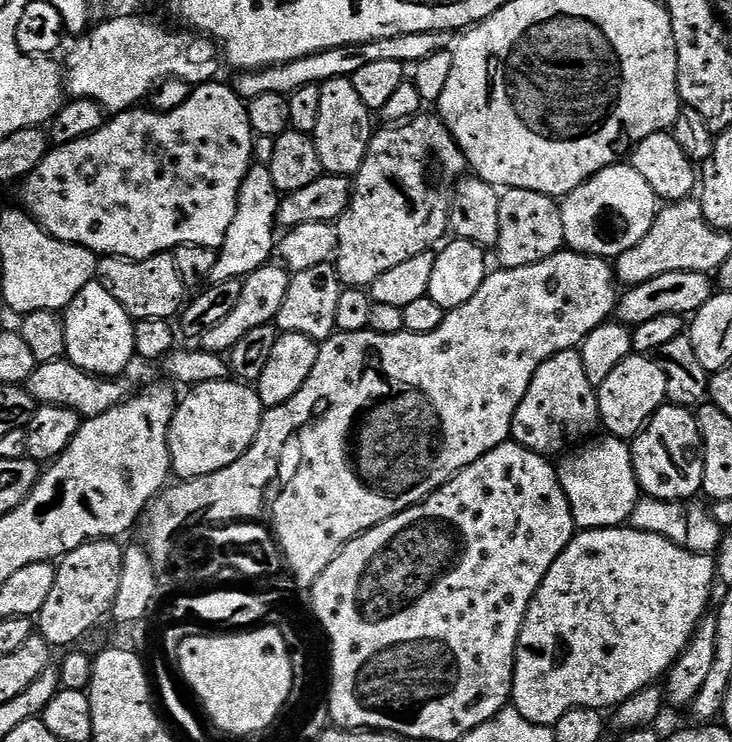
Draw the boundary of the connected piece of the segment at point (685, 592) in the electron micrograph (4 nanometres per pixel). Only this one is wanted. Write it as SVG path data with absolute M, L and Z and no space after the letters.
M631 526L590 528L577 531L566 546L566 550L562 550L560 557L554 562L554 566L550 566L550 570L546 570L546 578L542 578L542 582L526 610L526 618L522 622L522 630L516 647L516 669L512 683L511 707L520 711L522 718L526 718L530 722L555 726L562 718L562 714L575 708L612 710L617 704L626 702L626 698L638 694L638 690L653 687L661 677L670 671L674 661L679 658L682 650L690 642L690 638L696 633L696 627L700 625L700 621L709 611L708 599L712 596L712 584L716 583L716 562L711 555L694 553L683 544L675 544L666 538L658 538L658 534L646 534Z

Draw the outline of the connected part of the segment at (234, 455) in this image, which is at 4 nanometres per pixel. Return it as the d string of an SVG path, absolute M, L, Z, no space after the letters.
M235 378L198 384L185 392L168 427L172 472L181 481L202 478L238 462L254 442L266 411L255 387Z

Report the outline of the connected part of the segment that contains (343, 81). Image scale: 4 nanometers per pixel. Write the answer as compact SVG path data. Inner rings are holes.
M347 76L334 78L320 85L322 103L318 110L318 126L314 133L318 158L322 158L325 173L330 176L355 177L368 153L374 135L373 113L358 98L351 79Z

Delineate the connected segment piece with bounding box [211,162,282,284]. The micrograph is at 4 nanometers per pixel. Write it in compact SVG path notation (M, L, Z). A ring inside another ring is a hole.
M260 162L253 163L238 190L238 210L226 238L216 253L211 283L243 280L245 276L258 270L273 259L278 248L278 225L276 215L280 209L282 193L274 186L270 170Z

